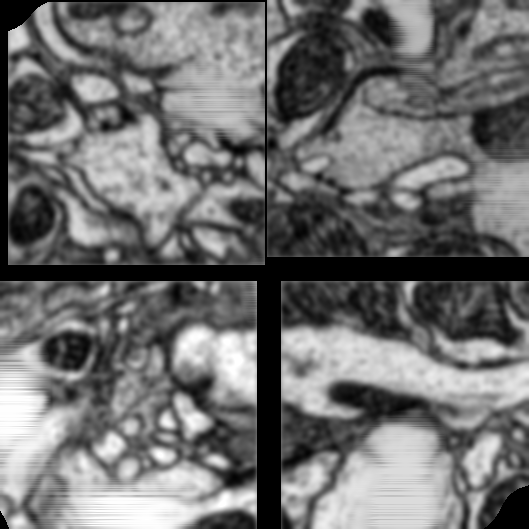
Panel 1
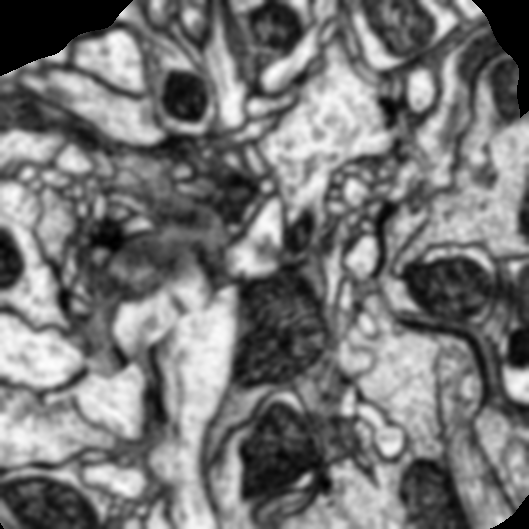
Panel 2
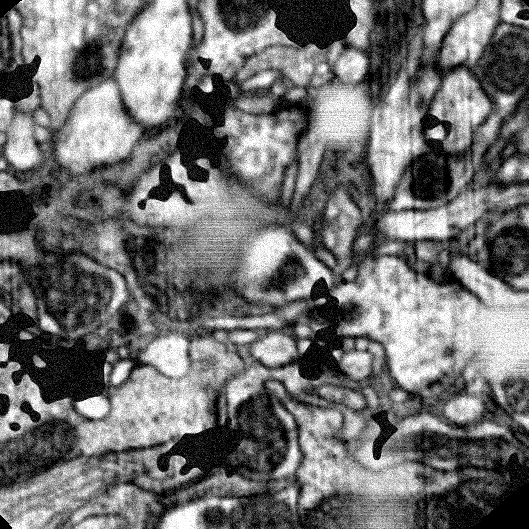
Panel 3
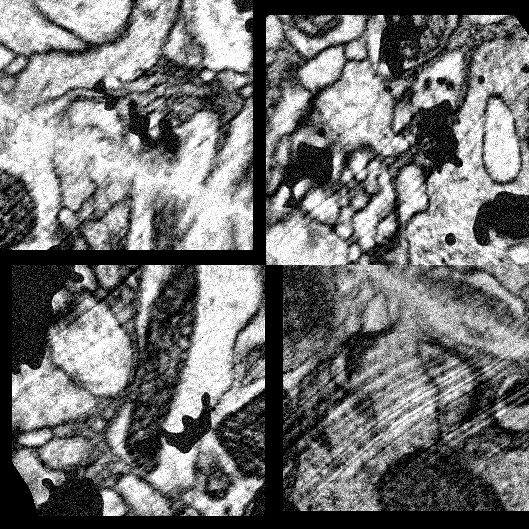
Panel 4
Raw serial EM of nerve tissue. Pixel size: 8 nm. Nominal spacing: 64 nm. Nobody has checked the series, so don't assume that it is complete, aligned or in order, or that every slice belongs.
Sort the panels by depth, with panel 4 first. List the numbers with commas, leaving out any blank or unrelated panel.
4, 1, 2, 3

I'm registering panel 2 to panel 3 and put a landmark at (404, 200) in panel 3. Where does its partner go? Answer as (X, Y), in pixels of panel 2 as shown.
(205, 125)

